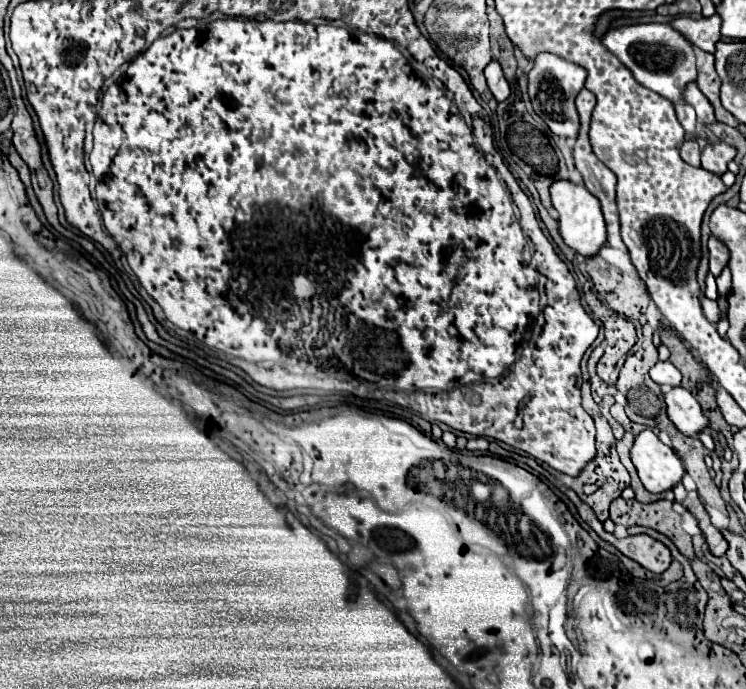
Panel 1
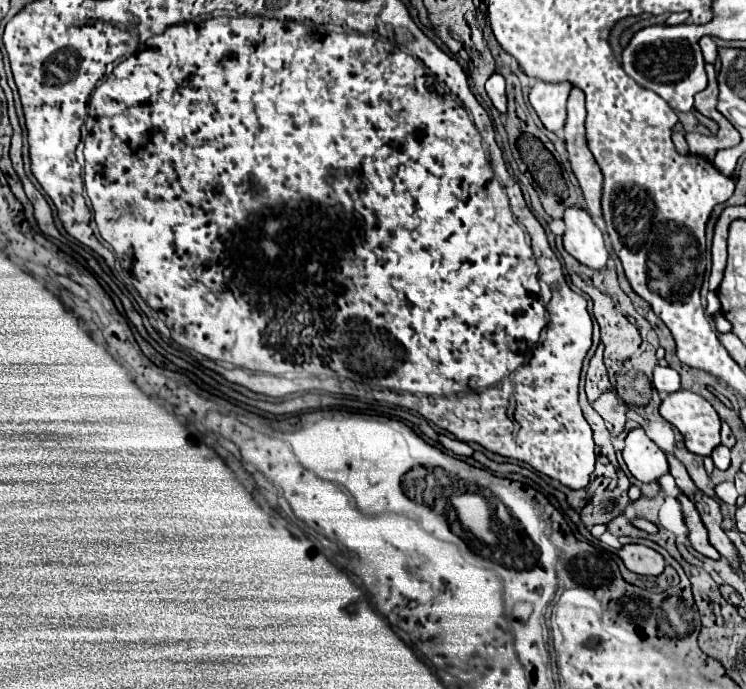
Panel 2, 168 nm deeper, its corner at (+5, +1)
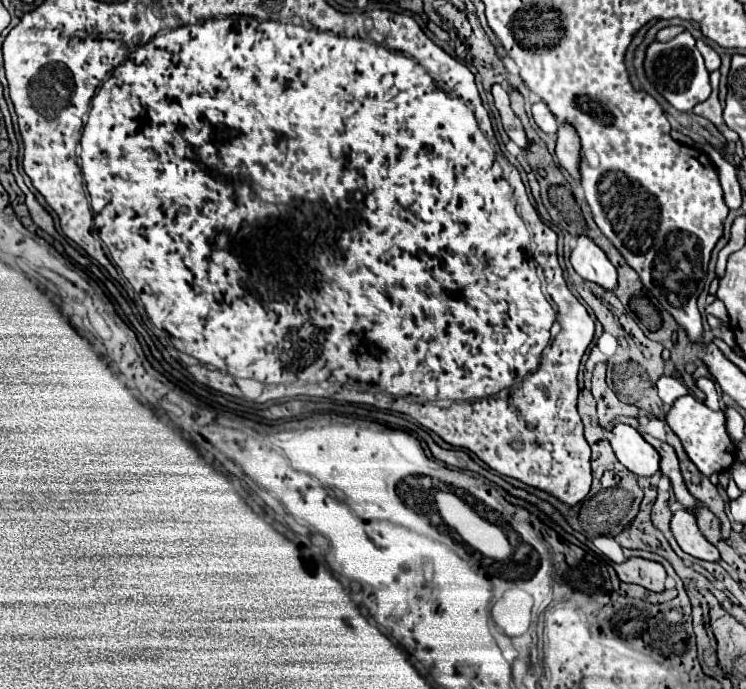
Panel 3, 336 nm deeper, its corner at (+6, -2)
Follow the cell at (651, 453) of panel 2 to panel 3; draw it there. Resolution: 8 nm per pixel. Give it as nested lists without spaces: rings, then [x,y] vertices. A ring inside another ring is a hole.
[[[616,425],[610,431],[610,443],[618,461],[636,477],[652,477],[660,469],[658,451],[630,425]]]

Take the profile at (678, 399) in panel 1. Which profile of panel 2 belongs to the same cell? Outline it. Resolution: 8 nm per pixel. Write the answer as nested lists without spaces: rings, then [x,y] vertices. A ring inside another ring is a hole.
[[[677,390],[661,402],[659,412],[667,422],[677,426],[677,430],[685,438],[685,446],[689,448],[689,452],[693,452],[697,456],[711,456],[711,452],[721,444],[721,420],[717,416],[715,408],[699,394],[689,392],[689,390]]]

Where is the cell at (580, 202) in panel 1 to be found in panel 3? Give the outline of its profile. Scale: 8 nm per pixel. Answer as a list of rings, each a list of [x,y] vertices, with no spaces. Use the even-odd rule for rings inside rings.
[[[588,235],[576,237],[576,247],[572,249],[570,263],[582,279],[598,283],[606,289],[616,289],[616,267]]]

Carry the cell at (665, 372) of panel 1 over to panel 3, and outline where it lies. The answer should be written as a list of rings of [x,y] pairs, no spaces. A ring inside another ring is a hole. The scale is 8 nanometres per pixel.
[[[662,375],[662,377],[658,379],[656,387],[658,387],[658,395],[660,395],[660,399],[662,399],[666,405],[672,405],[678,397],[690,393],[684,385],[680,385],[674,377],[668,377],[668,375]]]

